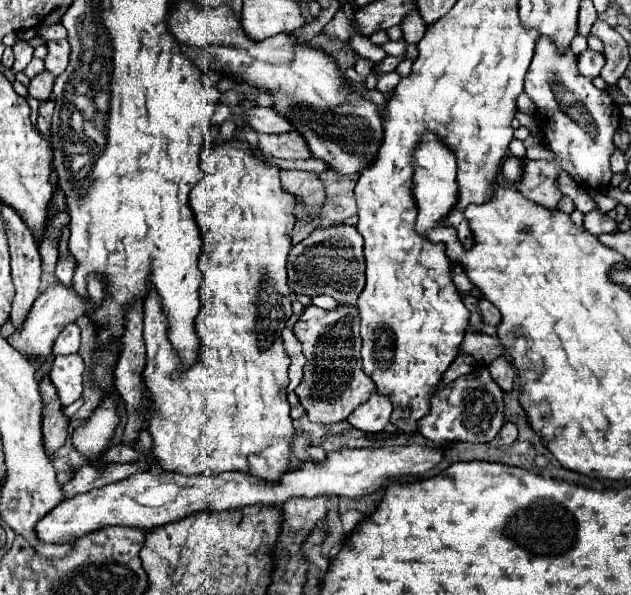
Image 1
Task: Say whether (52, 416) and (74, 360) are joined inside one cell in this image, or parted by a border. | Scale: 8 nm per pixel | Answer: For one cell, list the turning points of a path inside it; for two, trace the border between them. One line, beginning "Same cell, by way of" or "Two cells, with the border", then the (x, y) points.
Two cells, with the border (49, 376), (50, 379), (53, 381), (55, 388), (57, 388), (57, 392), (62, 407)

